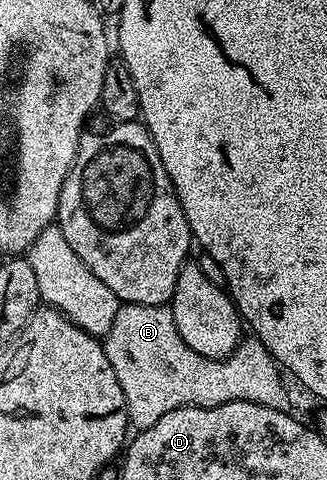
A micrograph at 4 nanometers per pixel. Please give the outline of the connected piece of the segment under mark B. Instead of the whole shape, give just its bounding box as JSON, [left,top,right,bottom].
[102,303,293,430]

